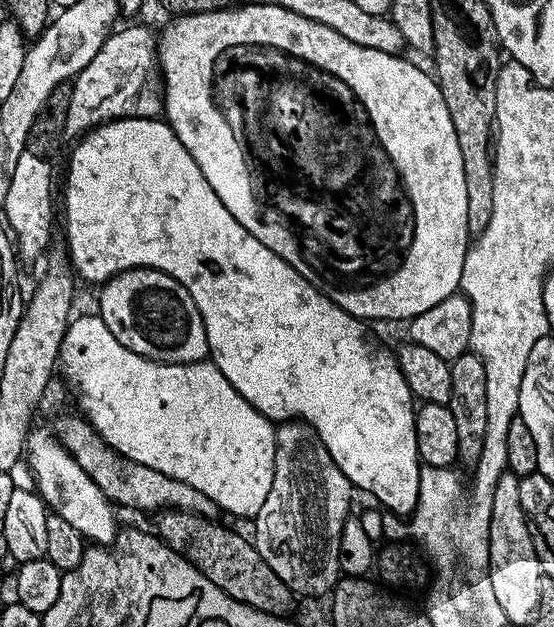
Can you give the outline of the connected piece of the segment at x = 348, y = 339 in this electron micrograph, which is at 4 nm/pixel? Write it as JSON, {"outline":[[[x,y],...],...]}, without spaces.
{"outline":[[[118,118],[115,122],[105,122],[102,126],[87,131],[78,139],[79,147],[71,154],[71,163],[67,166],[67,187],[63,190],[63,218],[67,221],[67,242],[65,249],[71,260],[72,271],[80,279],[87,282],[102,284],[111,279],[115,274],[136,268],[160,270],[178,280],[193,296],[193,304],[197,304],[197,312],[201,312],[201,320],[205,324],[205,336],[207,337],[207,353],[215,367],[272,423],[282,424],[288,420],[302,420],[313,427],[321,444],[333,456],[337,468],[351,481],[356,491],[364,490],[372,494],[380,507],[386,508],[392,514],[407,516],[412,513],[417,502],[418,474],[421,467],[419,461],[419,449],[417,448],[417,436],[415,435],[415,412],[416,407],[411,406],[413,395],[409,384],[405,384],[405,376],[401,376],[401,368],[395,363],[394,353],[383,346],[378,346],[371,339],[371,334],[366,330],[364,323],[355,318],[349,312],[345,312],[331,298],[326,298],[301,272],[294,270],[277,252],[265,248],[257,236],[253,236],[245,227],[235,219],[233,212],[221,204],[217,192],[205,180],[205,172],[197,168],[197,160],[177,140],[177,136],[171,131],[170,125],[159,118]]]}

